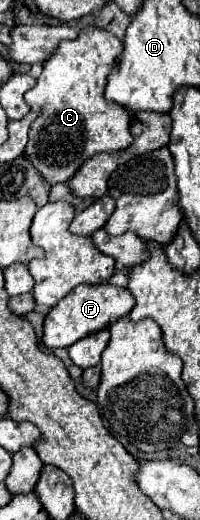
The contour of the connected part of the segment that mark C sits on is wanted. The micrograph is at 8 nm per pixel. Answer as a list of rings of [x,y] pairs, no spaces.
[[[84,26],[74,40],[62,40],[58,44],[58,48],[44,60],[42,64],[44,70],[38,76],[36,86],[24,94],[28,106],[34,112],[38,112],[38,118],[30,126],[30,140],[26,146],[26,154],[48,184],[66,182],[80,168],[80,164],[94,154],[122,150],[128,148],[128,144],[132,144],[128,112],[124,112],[124,106],[108,102],[104,98],[104,84],[116,56],[120,54],[120,48],[122,42],[114,34],[98,26]]]

